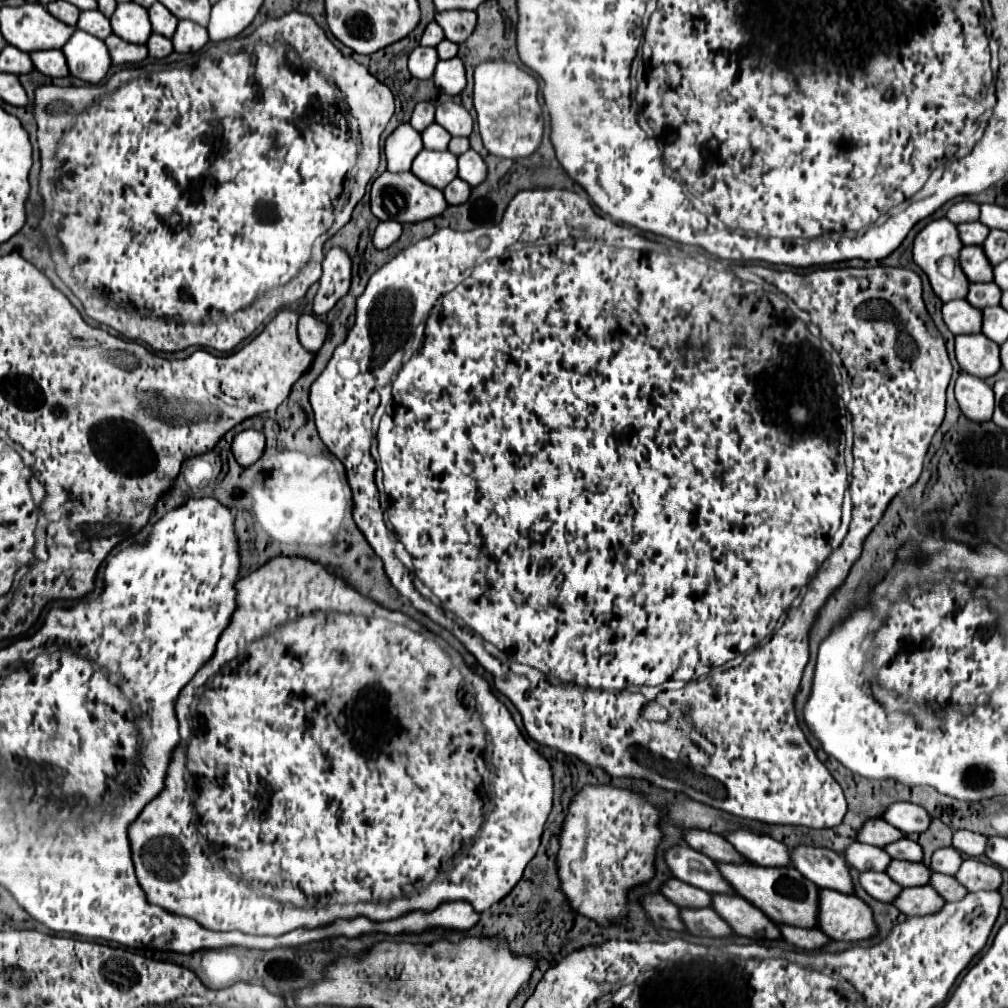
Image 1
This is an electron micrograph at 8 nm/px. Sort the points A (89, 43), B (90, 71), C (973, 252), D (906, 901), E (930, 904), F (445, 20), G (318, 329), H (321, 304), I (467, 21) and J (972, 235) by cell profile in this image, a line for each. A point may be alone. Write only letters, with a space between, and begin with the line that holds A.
A B
C
D E
F I
G
H
J

